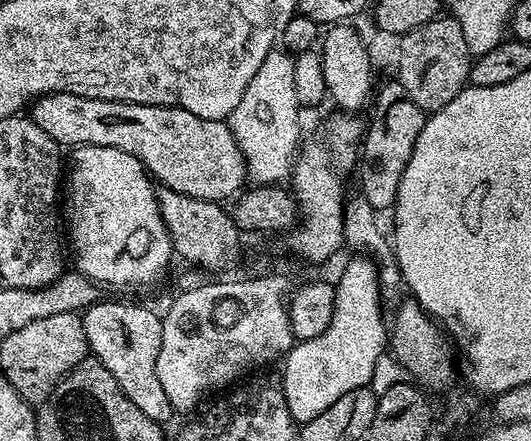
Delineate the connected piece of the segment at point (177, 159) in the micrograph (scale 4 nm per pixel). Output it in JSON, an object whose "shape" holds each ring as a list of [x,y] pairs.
{"shape":[[[46,93],[32,102],[30,116],[57,145],[118,147],[118,151],[126,151],[126,155],[134,155],[141,161],[163,188],[194,199],[227,202],[241,192],[244,177],[246,181],[244,153],[236,145],[231,128],[222,121],[198,119],[198,115],[190,115],[190,111],[175,109],[172,105],[143,105],[90,99],[73,93]]]}

